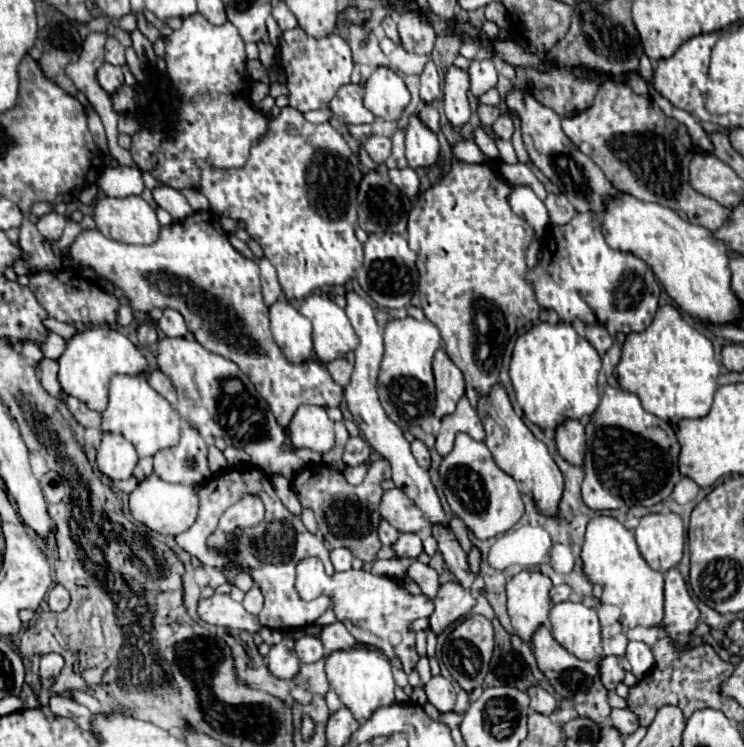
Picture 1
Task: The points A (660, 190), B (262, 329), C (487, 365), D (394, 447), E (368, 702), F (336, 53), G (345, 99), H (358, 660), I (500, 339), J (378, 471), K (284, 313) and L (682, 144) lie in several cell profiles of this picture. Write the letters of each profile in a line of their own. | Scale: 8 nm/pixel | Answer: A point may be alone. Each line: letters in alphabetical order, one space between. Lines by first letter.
A L
B
C I
D
E H
F
G
J
K

